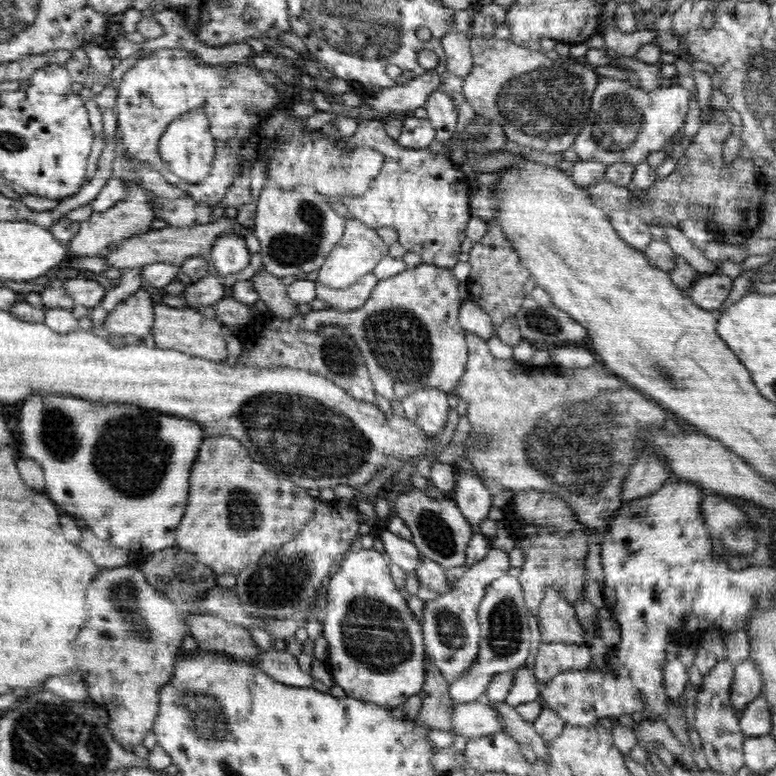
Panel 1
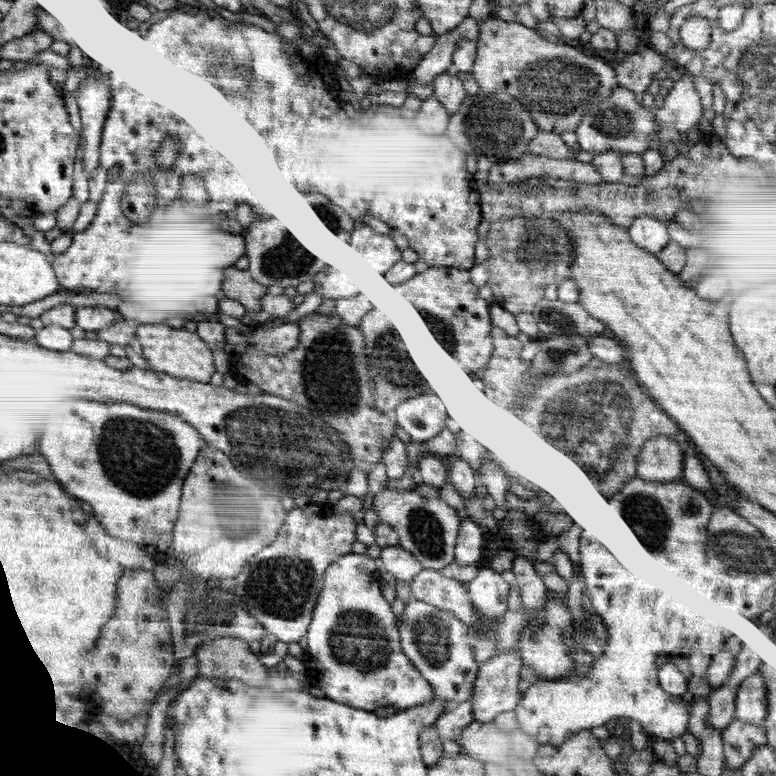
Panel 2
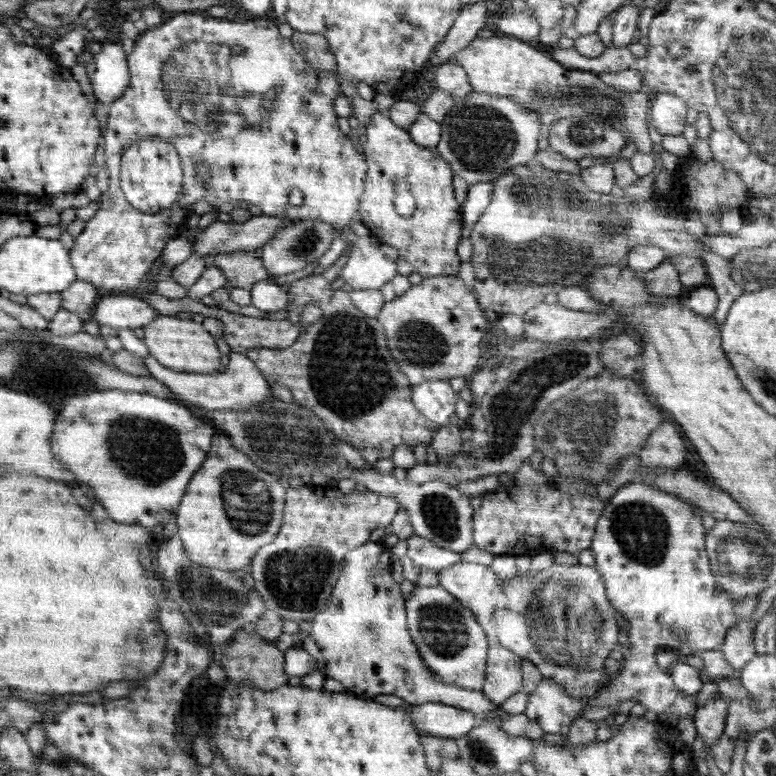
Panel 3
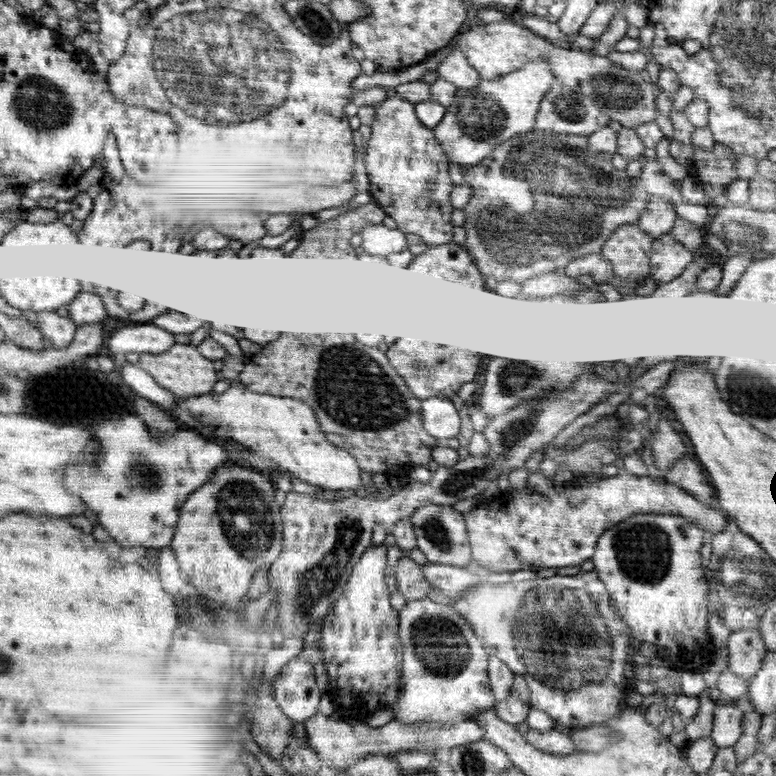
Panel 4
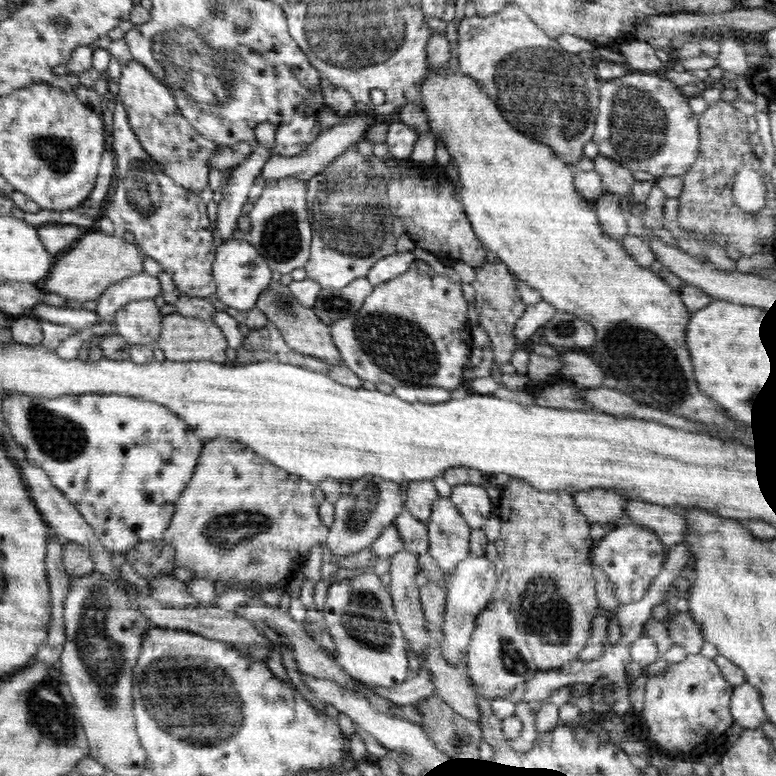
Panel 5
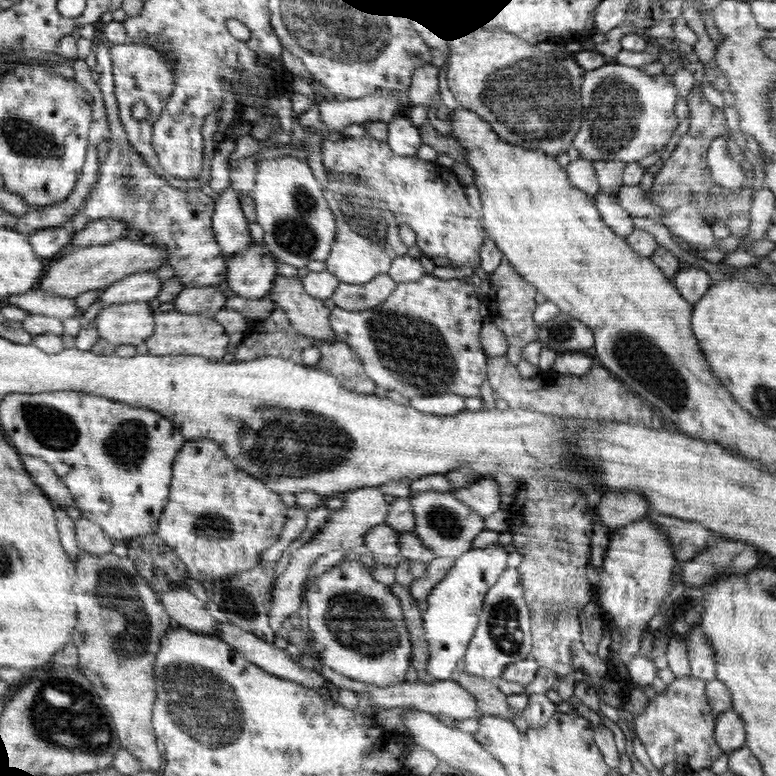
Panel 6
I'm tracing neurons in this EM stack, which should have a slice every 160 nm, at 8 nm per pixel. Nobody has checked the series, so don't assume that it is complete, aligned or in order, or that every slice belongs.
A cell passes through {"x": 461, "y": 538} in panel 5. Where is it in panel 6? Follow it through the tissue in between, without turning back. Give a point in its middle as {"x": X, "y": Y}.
{"x": 448, "y": 525}

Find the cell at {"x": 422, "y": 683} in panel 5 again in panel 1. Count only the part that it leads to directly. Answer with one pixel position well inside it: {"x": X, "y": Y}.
{"x": 451, "y": 626}

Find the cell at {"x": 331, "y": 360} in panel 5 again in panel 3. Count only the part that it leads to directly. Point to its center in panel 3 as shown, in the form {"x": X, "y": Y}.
{"x": 244, "y": 271}

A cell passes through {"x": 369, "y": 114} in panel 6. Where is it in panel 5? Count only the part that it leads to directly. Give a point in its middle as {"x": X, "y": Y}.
{"x": 333, "y": 141}

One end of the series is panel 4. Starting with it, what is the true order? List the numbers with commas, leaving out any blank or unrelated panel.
4, 3, 2, 1, 6, 5

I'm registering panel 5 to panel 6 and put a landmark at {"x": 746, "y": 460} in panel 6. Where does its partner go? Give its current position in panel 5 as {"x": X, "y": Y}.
{"x": 745, "y": 453}

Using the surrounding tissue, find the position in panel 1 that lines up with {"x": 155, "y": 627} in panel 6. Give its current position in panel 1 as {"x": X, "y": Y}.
{"x": 158, "y": 637}

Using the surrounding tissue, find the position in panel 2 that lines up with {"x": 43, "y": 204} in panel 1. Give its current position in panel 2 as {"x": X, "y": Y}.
{"x": 30, "y": 220}

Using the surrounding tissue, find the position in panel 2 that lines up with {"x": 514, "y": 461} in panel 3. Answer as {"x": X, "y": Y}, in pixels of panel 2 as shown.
{"x": 499, "y": 477}

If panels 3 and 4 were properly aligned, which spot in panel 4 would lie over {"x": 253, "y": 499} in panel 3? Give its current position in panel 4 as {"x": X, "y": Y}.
{"x": 252, "y": 510}

